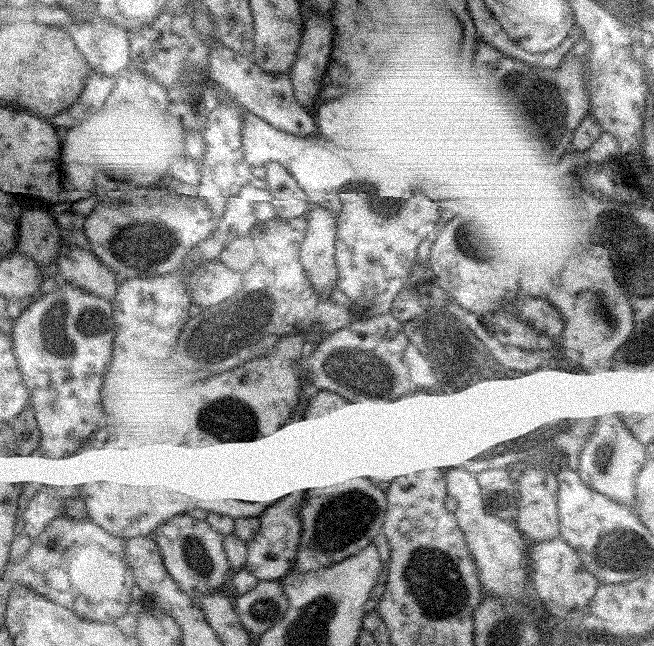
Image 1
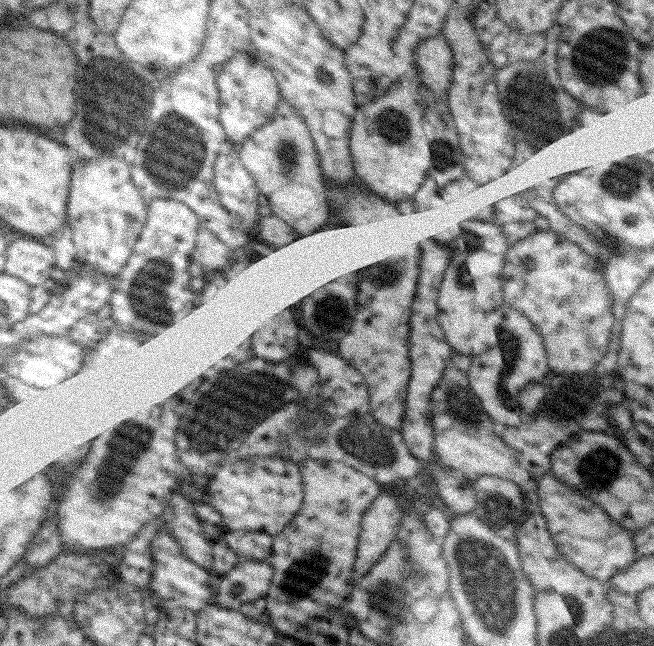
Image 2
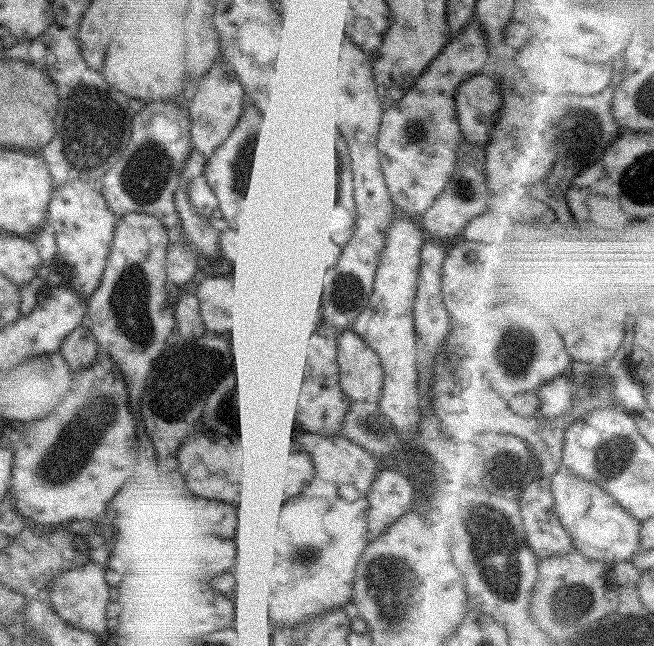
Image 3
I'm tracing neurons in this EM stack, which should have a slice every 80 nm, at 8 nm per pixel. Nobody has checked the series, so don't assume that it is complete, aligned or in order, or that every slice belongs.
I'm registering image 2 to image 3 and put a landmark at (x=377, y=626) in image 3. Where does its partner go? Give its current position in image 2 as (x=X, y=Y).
(x=370, y=641)

